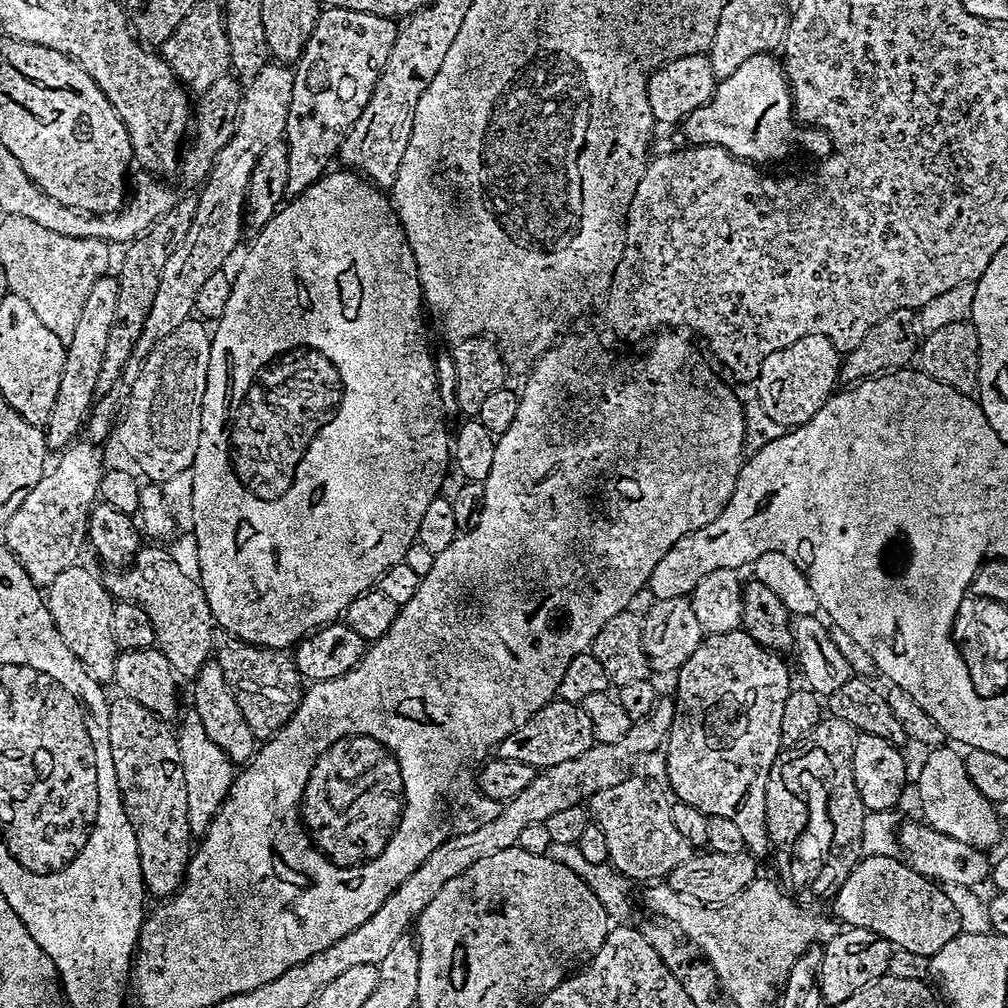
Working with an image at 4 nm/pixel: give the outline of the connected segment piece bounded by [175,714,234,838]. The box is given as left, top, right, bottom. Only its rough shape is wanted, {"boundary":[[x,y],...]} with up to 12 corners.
{"boundary":[[195,714],[175,729],[193,837],[228,799],[234,764]]}

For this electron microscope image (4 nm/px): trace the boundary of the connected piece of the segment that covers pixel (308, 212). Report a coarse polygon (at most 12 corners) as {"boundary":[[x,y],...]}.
{"boundary":[[329,171],[215,321],[191,535],[291,649],[417,543],[450,428],[400,217]]}

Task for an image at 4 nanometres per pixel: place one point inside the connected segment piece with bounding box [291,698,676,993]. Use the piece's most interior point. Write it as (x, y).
(555, 788)

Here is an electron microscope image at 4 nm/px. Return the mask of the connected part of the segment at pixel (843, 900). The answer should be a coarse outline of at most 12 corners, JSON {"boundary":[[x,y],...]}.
{"boundary":[[900,858],[853,867],[847,927],[929,958],[960,935],[939,883]]}

